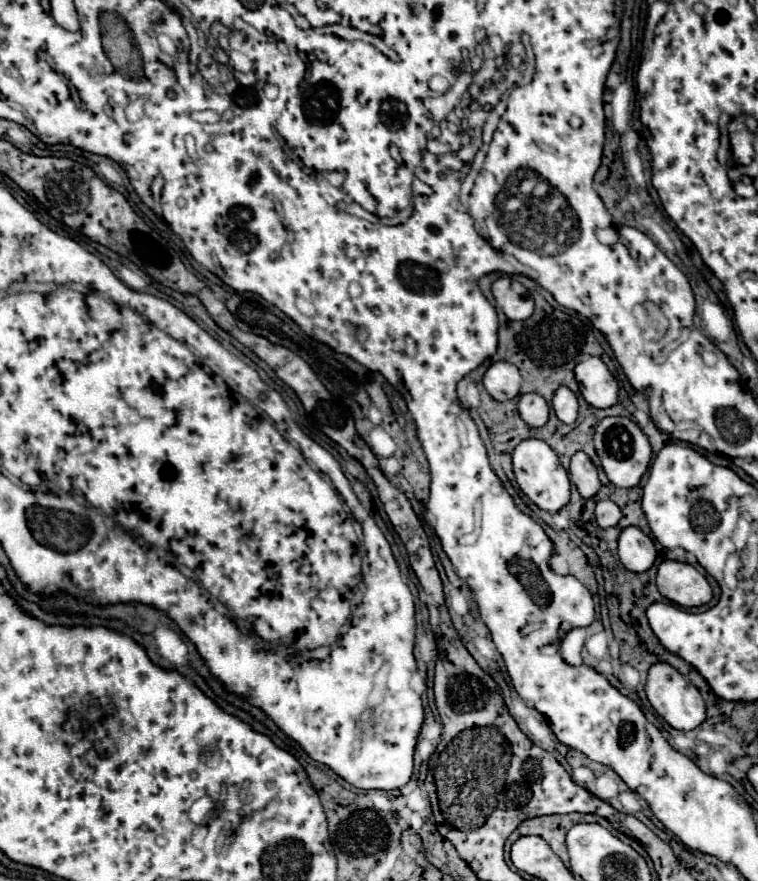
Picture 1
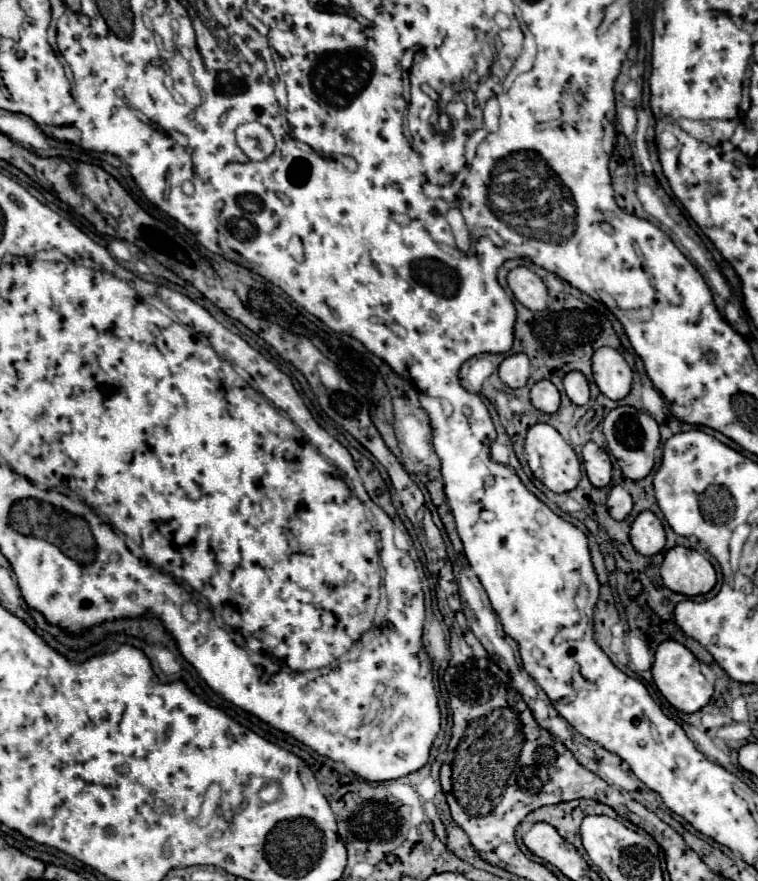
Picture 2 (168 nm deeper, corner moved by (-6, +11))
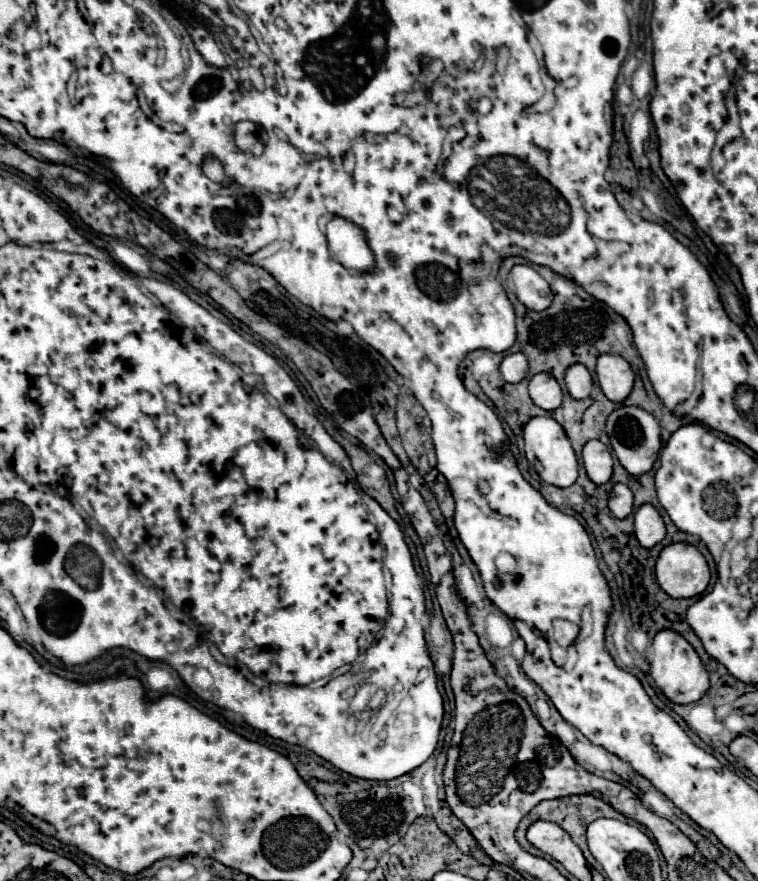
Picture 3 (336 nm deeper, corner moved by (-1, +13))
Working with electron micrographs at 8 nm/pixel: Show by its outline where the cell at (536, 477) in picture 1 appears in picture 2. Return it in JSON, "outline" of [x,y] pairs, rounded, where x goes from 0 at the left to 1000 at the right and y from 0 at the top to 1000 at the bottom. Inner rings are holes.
{"outline":[[[704,481],[697,488],[694,495],[694,506],[691,506],[694,515],[697,515],[697,529],[702,533],[702,538],[728,558],[752,558],[763,552],[765,547],[765,524],[757,515],[757,511],[749,506],[749,502],[739,495],[739,490],[726,484],[726,481]]]}

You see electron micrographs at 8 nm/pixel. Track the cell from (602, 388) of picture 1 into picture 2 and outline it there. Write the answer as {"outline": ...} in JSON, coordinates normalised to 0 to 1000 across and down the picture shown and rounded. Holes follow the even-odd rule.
{"outline":[[[789,397],[781,404],[781,422],[792,445],[805,454],[821,454],[828,449],[834,438],[834,418],[815,397]]]}

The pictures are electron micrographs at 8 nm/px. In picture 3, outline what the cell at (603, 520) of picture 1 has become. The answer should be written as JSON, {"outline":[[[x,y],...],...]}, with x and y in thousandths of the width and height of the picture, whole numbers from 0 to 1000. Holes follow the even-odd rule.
{"outline":[[[811,549],[803,561],[803,579],[811,588],[825,588],[835,581],[835,561],[825,549]]]}

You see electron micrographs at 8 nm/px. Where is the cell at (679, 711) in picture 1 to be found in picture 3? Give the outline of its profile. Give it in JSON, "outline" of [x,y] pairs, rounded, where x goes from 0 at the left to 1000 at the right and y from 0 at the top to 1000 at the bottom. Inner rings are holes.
{"outline":[[[872,715],[856,736],[856,765],[861,767],[864,776],[872,781],[872,785],[891,799],[912,799],[920,797],[935,781],[935,767],[925,758],[925,749],[920,740],[912,736],[912,731],[888,715]]]}

